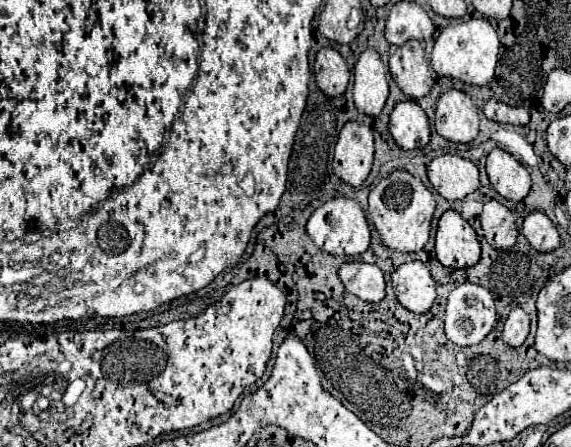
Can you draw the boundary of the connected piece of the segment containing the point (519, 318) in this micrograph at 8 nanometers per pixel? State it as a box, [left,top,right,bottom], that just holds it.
[503,307,529,347]

